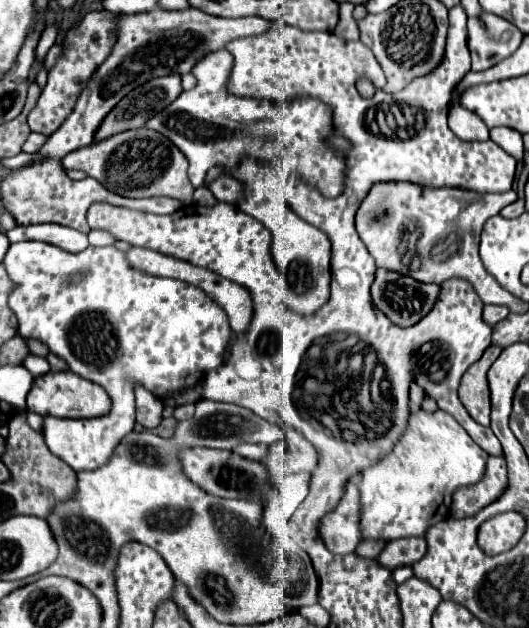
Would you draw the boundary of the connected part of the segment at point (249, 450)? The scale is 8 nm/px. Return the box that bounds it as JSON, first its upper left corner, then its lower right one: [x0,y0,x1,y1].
[233,443,267,461]

